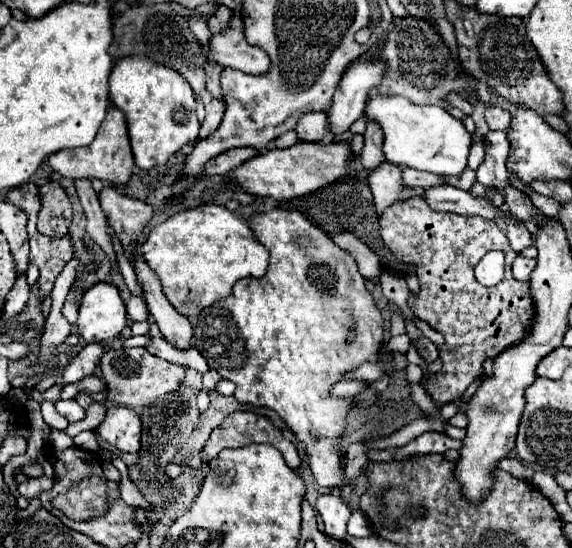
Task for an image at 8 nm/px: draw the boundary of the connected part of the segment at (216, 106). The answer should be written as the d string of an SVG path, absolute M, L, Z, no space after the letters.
M204 90L200 94L200 100L206 106L206 118L204 118L202 128L200 128L200 138L206 138L206 136L210 136L220 126L222 116L224 116L224 102L218 100L218 98L214 98L208 90Z

